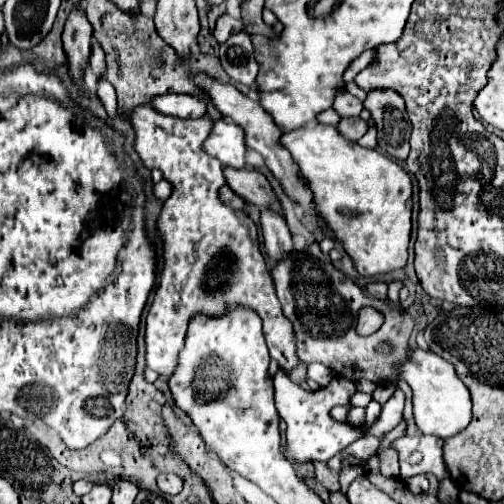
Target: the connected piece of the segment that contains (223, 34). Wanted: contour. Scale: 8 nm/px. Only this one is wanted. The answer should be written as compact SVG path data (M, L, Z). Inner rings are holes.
M225 13L225 15L221 15L221 17L217 19L217 25L215 25L213 35L215 35L215 39L217 39L219 43L223 43L223 41L227 41L231 35L235 35L235 33L239 33L239 31L243 31L243 21L233 19L233 17L229 17L229 15Z

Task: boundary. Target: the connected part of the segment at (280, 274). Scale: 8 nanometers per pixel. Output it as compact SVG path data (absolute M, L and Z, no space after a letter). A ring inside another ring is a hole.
M317 243L309 245L303 253L293 253L289 259L277 263L273 269L273 281L277 297L283 305L283 313L295 327L297 355L301 361L323 363L335 375L353 383L367 377L373 383L397 385L395 369L407 359L409 337L415 325L407 309L393 305L391 301L381 301L365 295L359 285L355 285L349 277L333 267ZM363 305L369 305L385 315L381 329L369 337L361 337L355 331L357 313ZM381 341L389 341L393 345L391 355L375 353L375 345Z

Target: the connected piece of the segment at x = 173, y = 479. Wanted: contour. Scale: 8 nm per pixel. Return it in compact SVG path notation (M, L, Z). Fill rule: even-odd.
M162 473L158 476L157 485L160 491L163 491L165 495L177 495L181 492L183 487L183 481L174 473Z

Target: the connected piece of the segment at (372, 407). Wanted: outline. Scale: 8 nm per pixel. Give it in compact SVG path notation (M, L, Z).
M374 399L368 404L365 409L365 421L362 424L364 427L370 427L373 423L376 422L377 418L380 415L381 405L377 403Z

